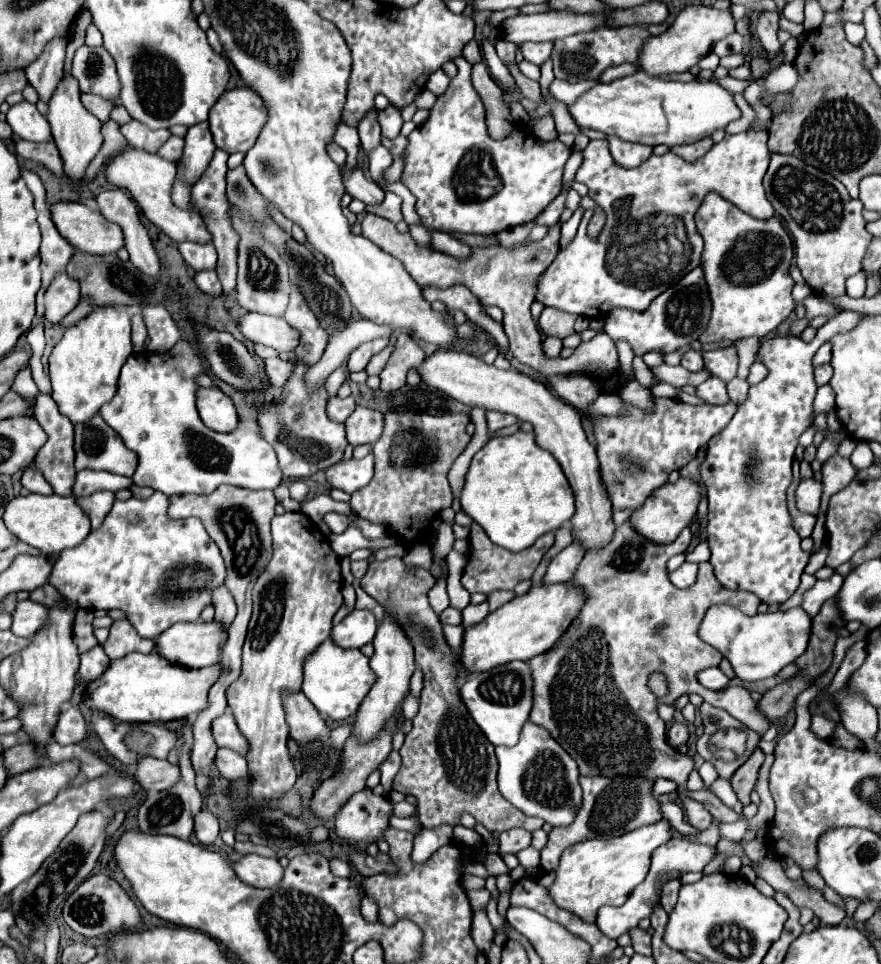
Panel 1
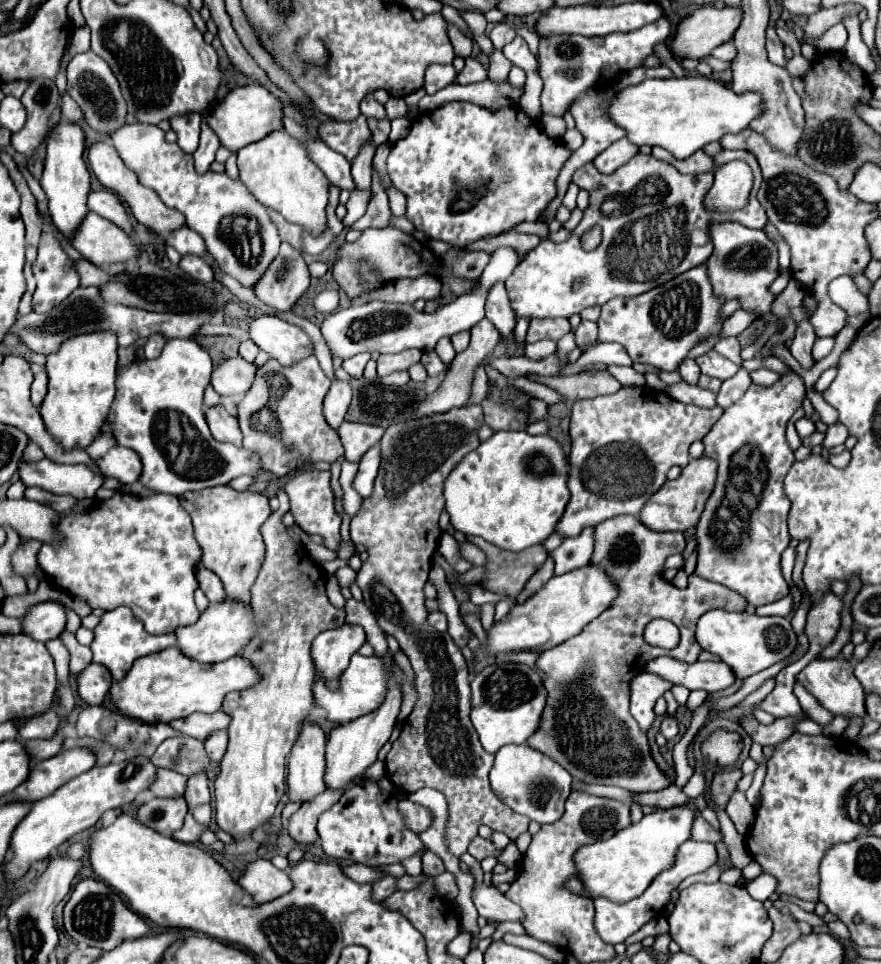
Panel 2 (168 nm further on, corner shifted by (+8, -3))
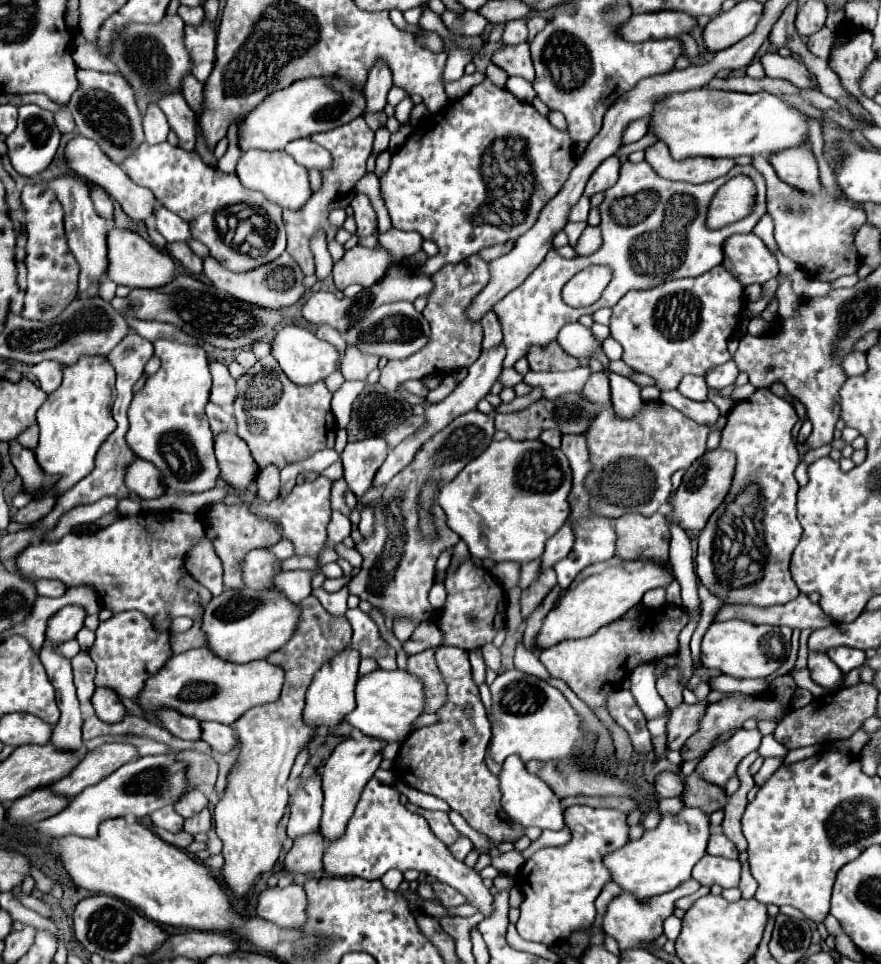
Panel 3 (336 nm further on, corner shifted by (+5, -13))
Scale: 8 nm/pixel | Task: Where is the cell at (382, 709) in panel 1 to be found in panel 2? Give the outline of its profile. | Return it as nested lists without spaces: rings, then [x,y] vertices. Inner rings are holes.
[[[390,679],[386,701],[380,705],[380,709],[376,709],[376,713],[372,711],[330,731],[326,741],[326,769],[324,769],[324,783],[328,789],[348,789],[354,779],[360,779],[366,773],[366,769],[376,761],[376,755],[382,749],[382,745],[390,739],[398,711],[400,711],[400,691],[396,691],[396,681]]]

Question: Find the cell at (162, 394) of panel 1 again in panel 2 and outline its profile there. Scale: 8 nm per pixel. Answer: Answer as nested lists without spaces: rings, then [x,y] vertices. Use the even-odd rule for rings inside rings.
[[[166,339],[166,345],[158,359],[132,363],[120,369],[116,377],[116,399],[112,403],[112,411],[106,419],[106,425],[112,421],[112,435],[124,447],[134,449],[142,459],[142,475],[140,483],[156,493],[168,495],[184,495],[186,491],[206,489],[216,485],[226,485],[230,479],[240,475],[258,477],[262,473],[260,459],[244,447],[234,447],[230,443],[218,443],[208,425],[204,415],[204,389],[210,383],[212,375],[212,359],[210,355],[194,341],[194,339]]]

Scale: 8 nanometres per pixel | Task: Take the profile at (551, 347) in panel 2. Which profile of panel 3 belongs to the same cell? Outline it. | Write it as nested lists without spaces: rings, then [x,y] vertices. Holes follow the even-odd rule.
[[[513,367],[511,369],[503,369],[503,373],[501,373],[501,383],[505,385],[505,387],[515,387],[517,383],[521,383],[523,381],[523,375],[519,373],[519,371],[515,371]]]

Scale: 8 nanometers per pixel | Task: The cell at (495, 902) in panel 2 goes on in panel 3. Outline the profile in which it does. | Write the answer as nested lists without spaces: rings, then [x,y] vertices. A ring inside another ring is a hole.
[[[375,777],[365,785],[343,837],[327,845],[323,855],[323,867],[329,875],[335,877],[363,877],[369,881],[381,879],[389,869],[397,869],[403,873],[409,869],[425,871],[437,881],[461,891],[467,897],[467,903],[477,907],[479,913],[483,913],[485,917],[495,911],[493,895],[483,885],[483,879],[463,861],[457,861],[449,853],[447,845],[433,835],[421,815],[415,815],[401,805],[397,791],[393,791],[389,785],[379,783]]]

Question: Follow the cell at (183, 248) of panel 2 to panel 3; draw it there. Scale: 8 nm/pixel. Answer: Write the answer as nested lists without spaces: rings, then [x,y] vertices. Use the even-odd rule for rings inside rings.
[[[157,205],[157,209],[155,209],[155,227],[169,243],[175,243],[175,241],[189,243],[193,239],[191,231],[189,231],[189,223],[179,219],[175,213],[167,211],[161,205]]]

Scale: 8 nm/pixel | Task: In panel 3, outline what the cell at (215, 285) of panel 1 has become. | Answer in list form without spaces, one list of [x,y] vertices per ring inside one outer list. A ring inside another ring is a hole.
[[[171,243],[169,245],[169,255],[173,259],[177,259],[191,275],[201,275],[203,273],[203,261],[189,249],[189,245],[185,243]]]

